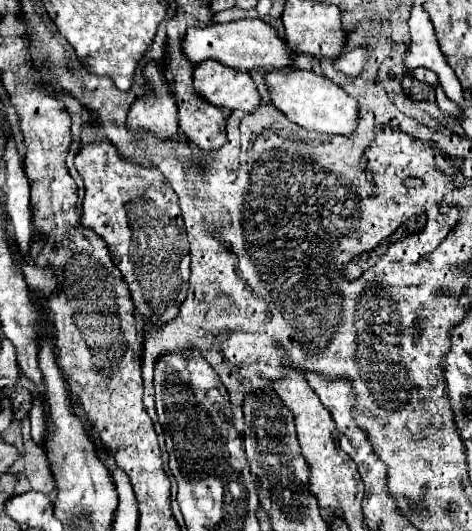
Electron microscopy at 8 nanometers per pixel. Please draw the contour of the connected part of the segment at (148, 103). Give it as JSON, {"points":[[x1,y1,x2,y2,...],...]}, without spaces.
{"points":[[152,63,146,65,144,75,148,75,154,95,144,97,132,105,132,111,128,115,128,127,148,129,160,137,174,137,178,133,176,103,174,103,174,97,170,97,166,77]]}

